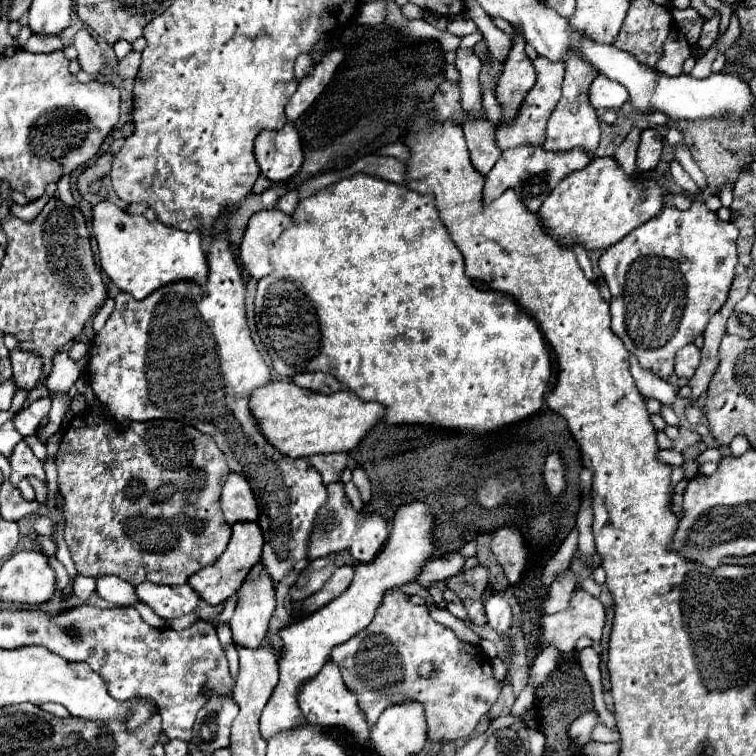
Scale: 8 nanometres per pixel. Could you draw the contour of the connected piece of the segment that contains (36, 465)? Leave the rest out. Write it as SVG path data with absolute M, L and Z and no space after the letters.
M19 441L11 455L9 455L9 463L11 463L11 483L17 485L23 477L37 477L41 481L45 481L45 469L43 469L43 461L37 459L31 451L31 447L25 441Z

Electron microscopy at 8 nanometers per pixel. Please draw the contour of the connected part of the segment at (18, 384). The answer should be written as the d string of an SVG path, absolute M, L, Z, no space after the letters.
M11 353L9 357L11 357L11 363L13 363L15 389L31 391L43 375L41 359L33 353Z

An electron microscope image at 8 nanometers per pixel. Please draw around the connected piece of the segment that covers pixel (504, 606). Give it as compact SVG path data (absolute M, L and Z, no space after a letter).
M497 593L497 595L491 595L487 605L487 623L501 635L507 635L509 627L511 627L511 605L507 601L507 597L503 593Z

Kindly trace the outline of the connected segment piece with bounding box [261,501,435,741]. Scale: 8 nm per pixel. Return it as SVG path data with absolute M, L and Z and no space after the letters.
M415 501L399 507L393 519L393 529L387 539L387 545L383 545L375 561L355 565L355 575L349 589L339 597L335 597L325 607L321 607L319 611L279 631L283 645L281 649L273 649L279 663L279 683L261 713L261 735L265 741L269 741L281 731L287 731L305 723L297 703L297 693L301 685L311 681L319 673L319 669L329 661L331 649L335 649L335 645L349 641L351 637L355 637L355 633L363 631L373 621L373 615L381 603L381 597L387 593L387 589L403 587L415 581L415 577L421 573L421 567L431 559L431 553L435 551L431 519L433 517L429 515L427 503Z

